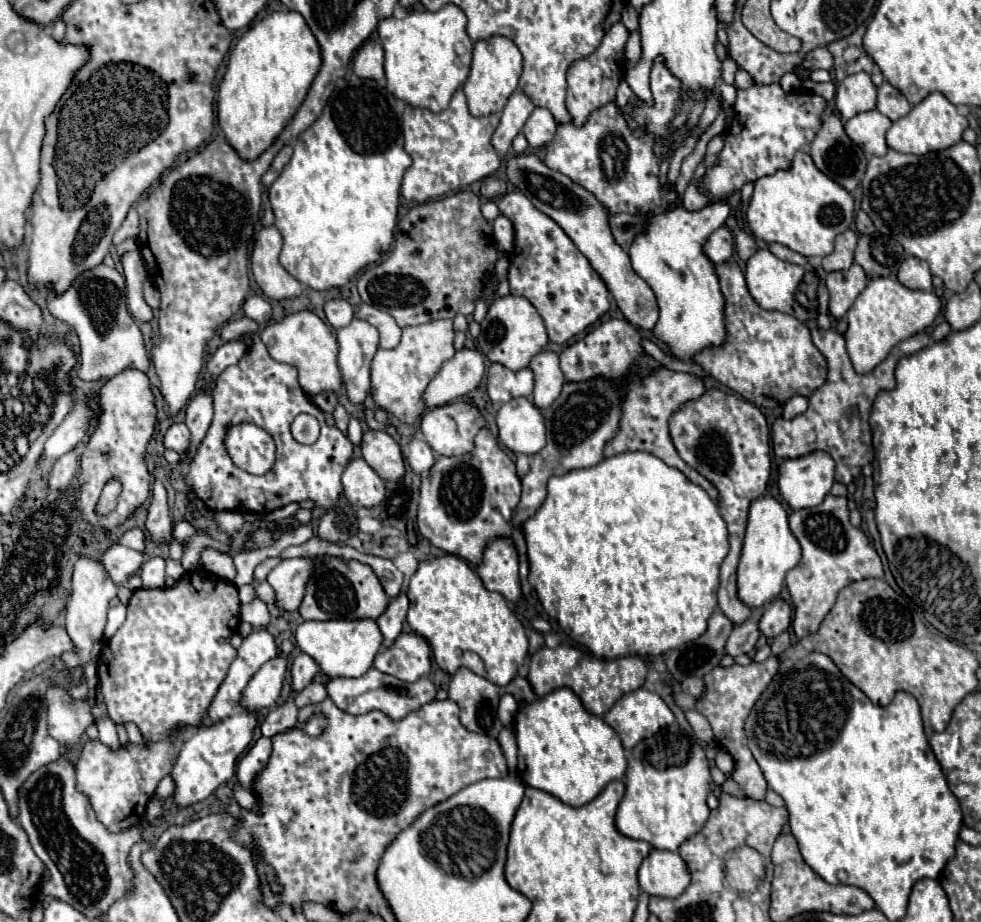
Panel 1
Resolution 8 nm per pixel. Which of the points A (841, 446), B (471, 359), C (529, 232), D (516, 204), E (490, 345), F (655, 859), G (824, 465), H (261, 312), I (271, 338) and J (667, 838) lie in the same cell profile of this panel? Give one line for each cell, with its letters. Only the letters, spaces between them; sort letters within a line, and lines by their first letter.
A
B
C D
E
F
G
H
I
J

